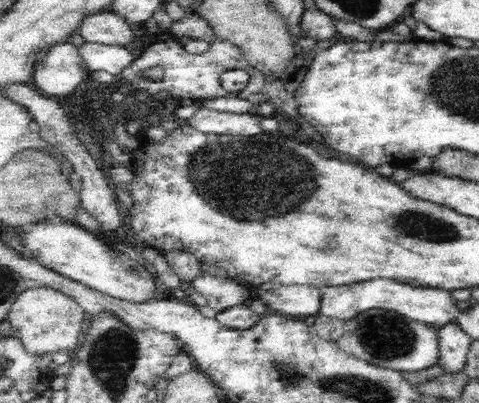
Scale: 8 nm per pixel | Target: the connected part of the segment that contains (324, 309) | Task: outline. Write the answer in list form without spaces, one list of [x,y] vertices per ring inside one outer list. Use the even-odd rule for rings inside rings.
[[[369,280],[339,287],[323,287],[323,300],[318,314],[331,318],[351,318],[369,309],[392,310],[427,326],[445,326],[457,322],[459,308],[453,294],[440,288],[414,287],[395,280]]]

